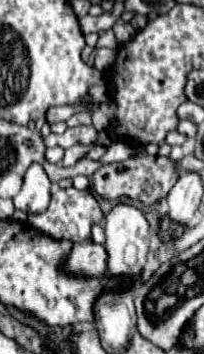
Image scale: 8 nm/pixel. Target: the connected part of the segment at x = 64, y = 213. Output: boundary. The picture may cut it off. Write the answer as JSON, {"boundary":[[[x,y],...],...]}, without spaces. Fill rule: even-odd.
{"boundary":[[[69,187],[69,189],[55,189],[47,211],[43,211],[39,215],[29,215],[27,221],[37,231],[41,231],[41,233],[45,233],[45,235],[49,235],[53,239],[69,239],[69,241],[81,243],[81,241],[91,239],[91,227],[95,223],[103,223],[105,217],[103,217],[103,211],[99,207],[97,197],[89,189],[77,191],[75,187]]]}

